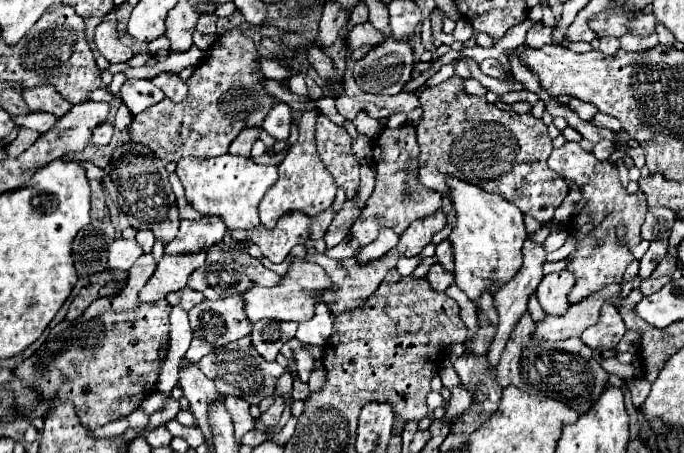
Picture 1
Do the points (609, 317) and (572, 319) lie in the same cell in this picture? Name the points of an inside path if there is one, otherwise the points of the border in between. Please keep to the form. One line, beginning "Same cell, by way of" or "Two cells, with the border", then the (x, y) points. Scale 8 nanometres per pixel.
Two cells, with the border (579, 337), (588, 327), (598, 322), (600, 309), (606, 301), (611, 301), (615, 304)

